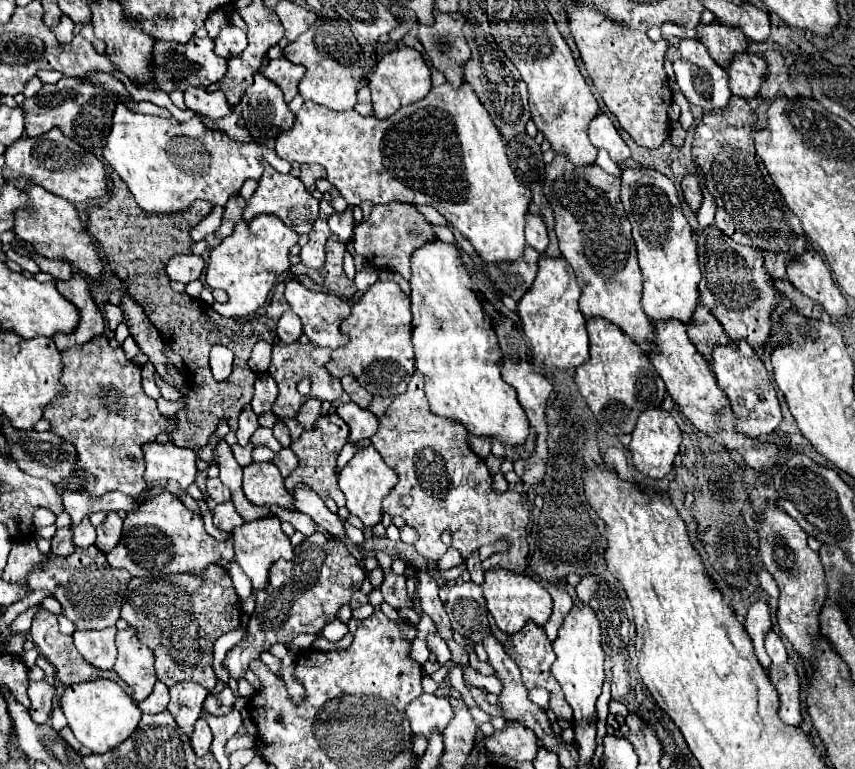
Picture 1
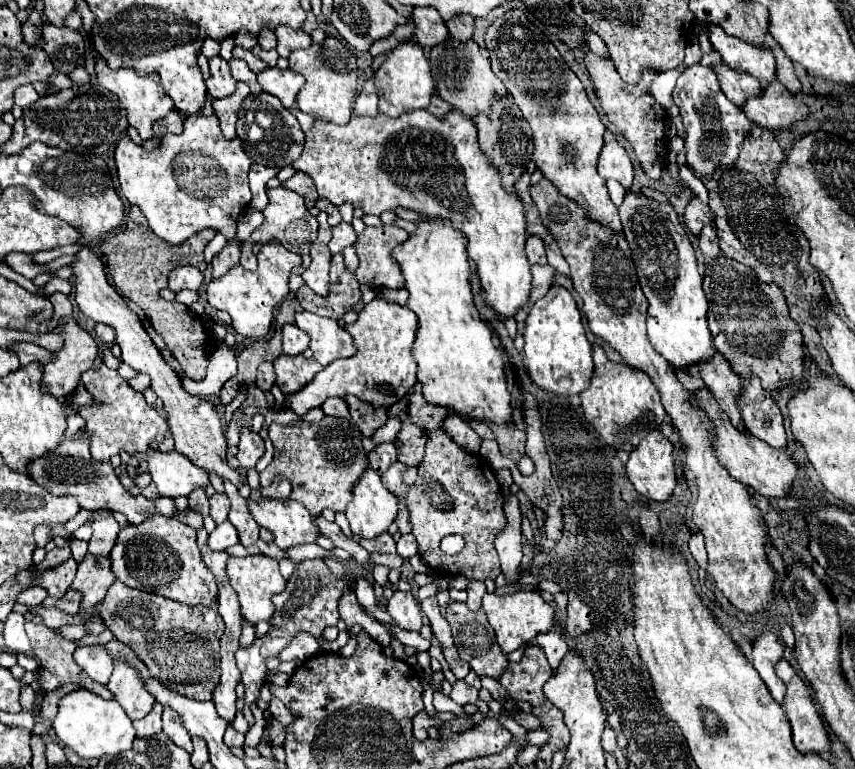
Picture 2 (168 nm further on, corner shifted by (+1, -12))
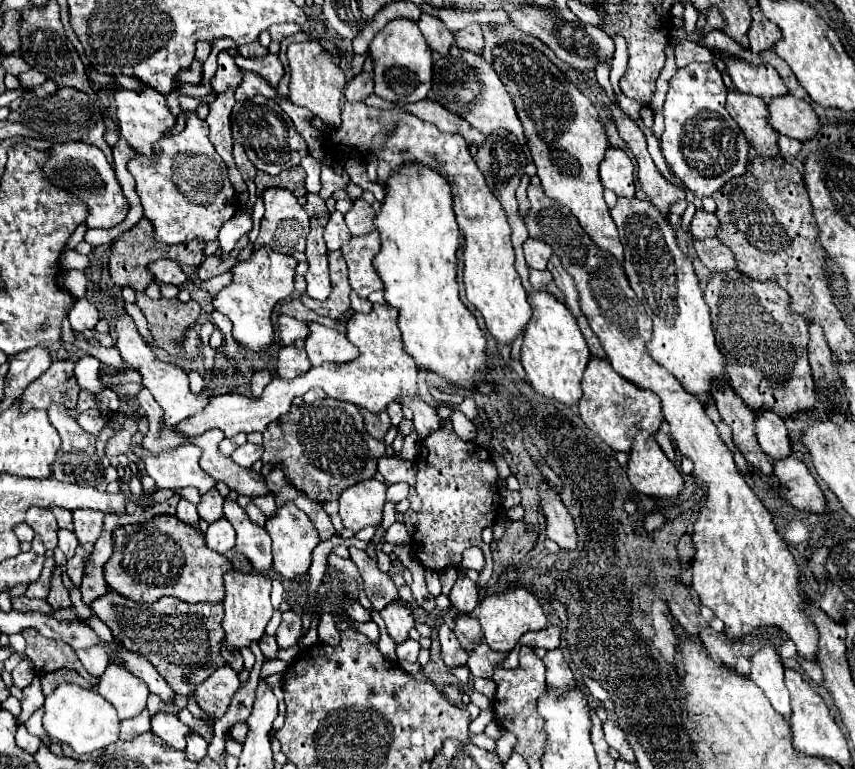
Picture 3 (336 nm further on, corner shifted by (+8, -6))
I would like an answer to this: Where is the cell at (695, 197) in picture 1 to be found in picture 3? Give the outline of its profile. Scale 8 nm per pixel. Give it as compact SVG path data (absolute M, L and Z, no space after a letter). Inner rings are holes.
M699 208L691 220L691 234L693 238L707 238L707 236L715 236L715 230L717 230L719 222L717 222L717 216L707 212L705 208Z

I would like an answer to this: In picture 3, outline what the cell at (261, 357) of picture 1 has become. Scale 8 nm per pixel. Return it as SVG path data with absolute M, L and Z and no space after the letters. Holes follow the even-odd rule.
M255 370L253 378L251 378L251 392L253 396L259 396L261 390L271 382L271 374L269 370Z

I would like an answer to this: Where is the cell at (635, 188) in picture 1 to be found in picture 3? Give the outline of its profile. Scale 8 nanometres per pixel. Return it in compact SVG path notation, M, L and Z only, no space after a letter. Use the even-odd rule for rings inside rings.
M619 198L611 216L625 248L625 274L645 312L653 320L653 336L647 342L649 354L679 378L685 390L705 402L711 392L711 382L725 382L727 372L723 364L725 358L715 344L709 306L703 300L691 258L679 248L669 218L649 200Z

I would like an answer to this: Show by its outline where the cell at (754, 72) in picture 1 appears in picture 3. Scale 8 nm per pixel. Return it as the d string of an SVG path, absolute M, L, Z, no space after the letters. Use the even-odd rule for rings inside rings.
M783 94L771 98L767 104L767 122L779 132L795 140L809 140L819 130L819 118L811 104L795 98L793 94Z

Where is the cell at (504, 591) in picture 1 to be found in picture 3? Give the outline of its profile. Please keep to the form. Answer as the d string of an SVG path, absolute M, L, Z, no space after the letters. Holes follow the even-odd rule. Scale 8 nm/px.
M513 588L513 590L501 592L501 594L483 598L477 608L477 618L481 622L489 648L495 652L505 652L505 654L515 648L515 644L519 642L519 638L525 632L543 630L547 626L547 618L545 618L545 612L543 612L539 600L535 598L533 592L529 592L525 588Z

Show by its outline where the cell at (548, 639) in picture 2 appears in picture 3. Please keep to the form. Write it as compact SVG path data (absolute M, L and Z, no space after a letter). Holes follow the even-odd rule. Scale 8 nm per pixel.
M561 648L547 650L543 662L547 668L547 686L551 686L555 692L565 692L569 686L573 686L575 676L573 676L569 664L565 662Z

